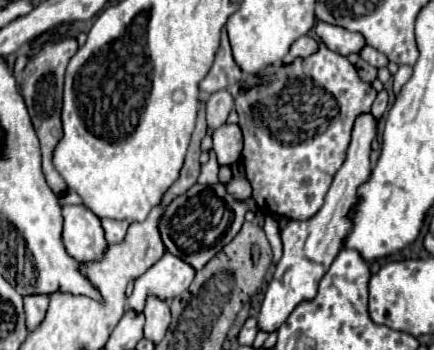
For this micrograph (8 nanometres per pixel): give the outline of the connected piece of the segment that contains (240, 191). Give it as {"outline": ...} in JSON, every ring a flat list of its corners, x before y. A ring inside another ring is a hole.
{"outline":[[233,178,233,182,231,184,227,184,227,188,229,188,229,192,233,194,233,196,237,196,237,198,249,198,251,196,251,184,247,182,247,180,237,180,237,178]]}

